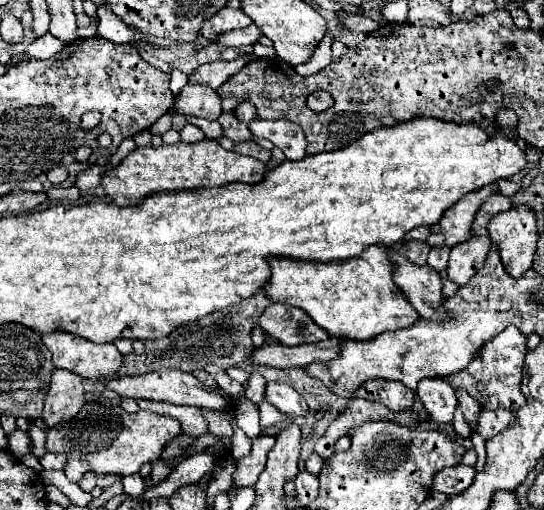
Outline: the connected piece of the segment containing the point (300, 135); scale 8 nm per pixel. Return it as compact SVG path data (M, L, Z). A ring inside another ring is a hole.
M255 119L249 123L249 129L255 137L265 137L275 147L279 147L287 161L301 161L307 155L305 153L307 141L303 129L287 119L279 119L279 121Z

